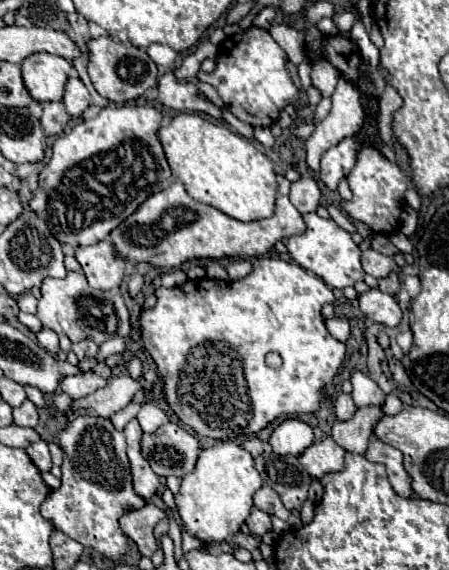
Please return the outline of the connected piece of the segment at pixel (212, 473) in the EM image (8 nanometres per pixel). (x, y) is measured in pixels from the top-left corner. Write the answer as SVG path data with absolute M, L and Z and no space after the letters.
M228 441L202 449L194 473L182 479L182 487L176 493L176 505L186 531L202 541L226 541L250 515L252 495L262 487L262 483L264 481L254 467L254 459L244 447Z

